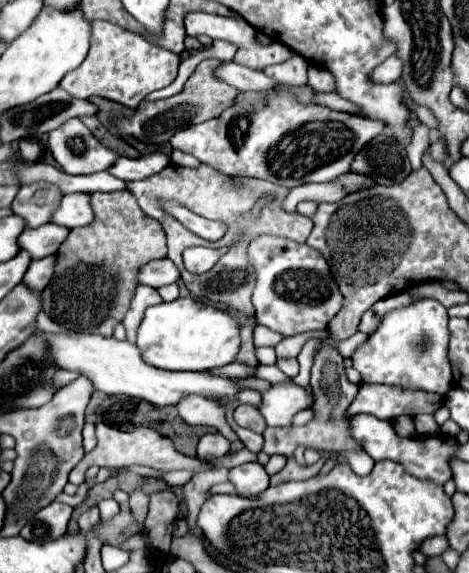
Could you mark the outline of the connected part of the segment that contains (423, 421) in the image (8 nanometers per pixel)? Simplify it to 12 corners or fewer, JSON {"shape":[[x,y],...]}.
{"shape":[[431,414],[415,416],[414,424],[419,435],[431,436],[440,427]]}

